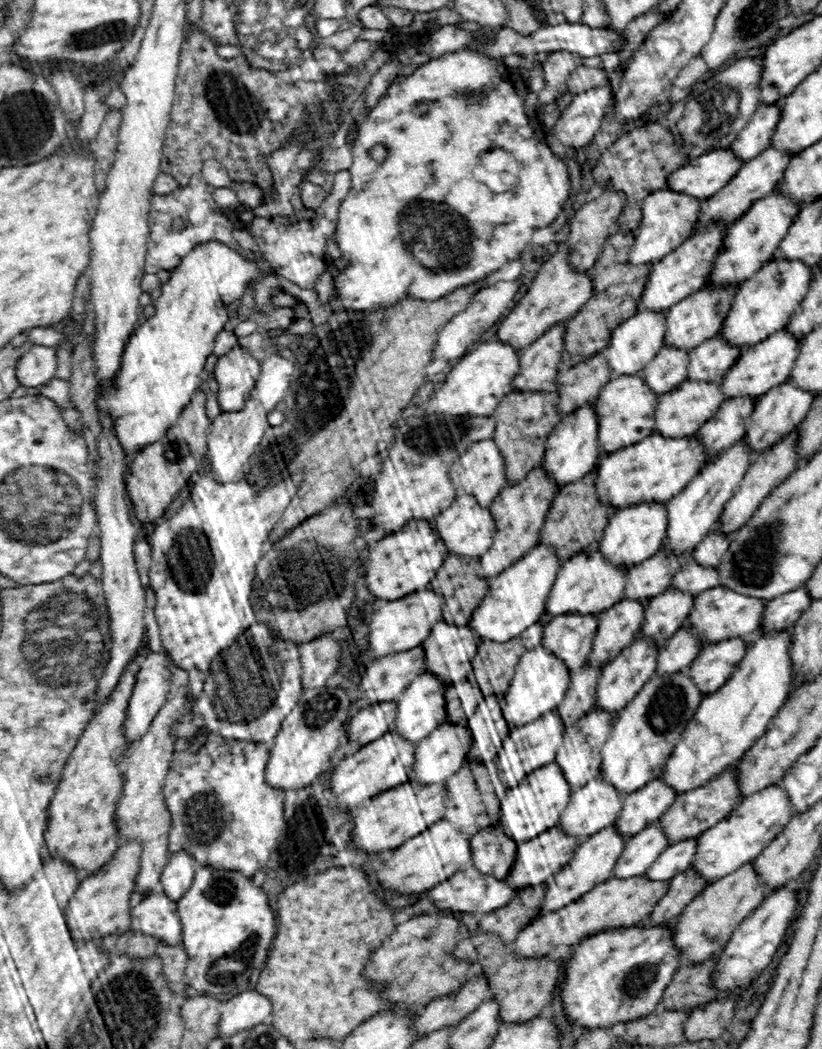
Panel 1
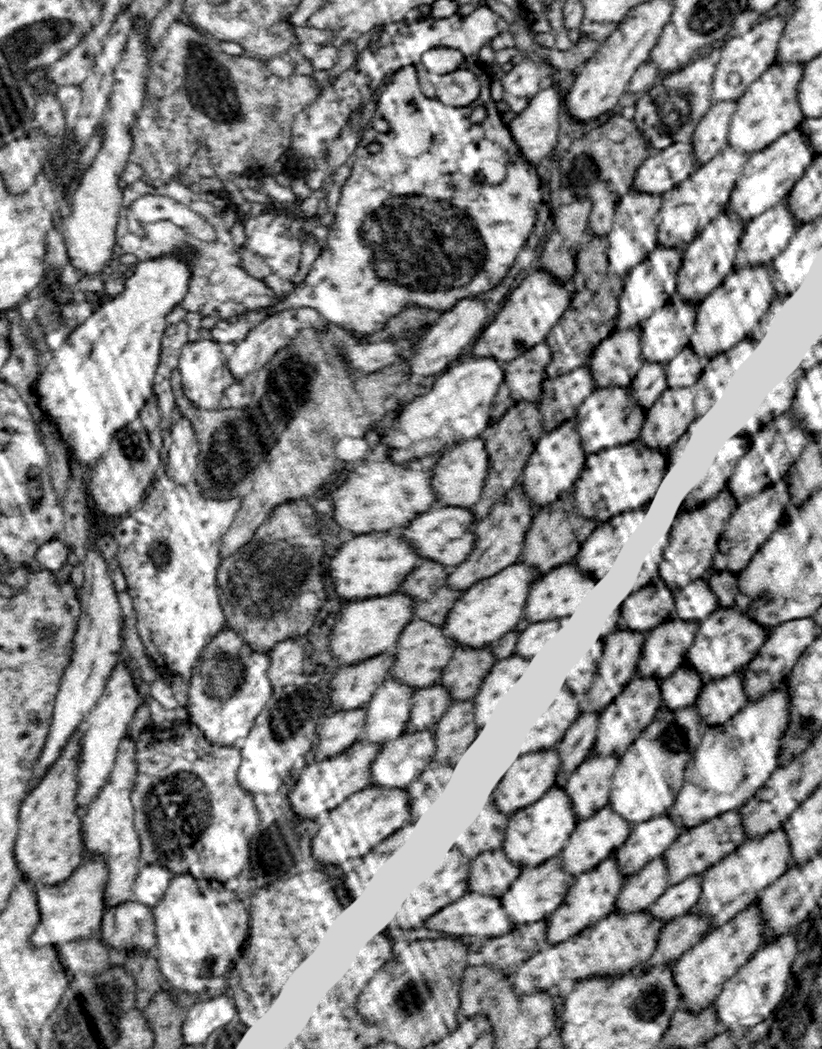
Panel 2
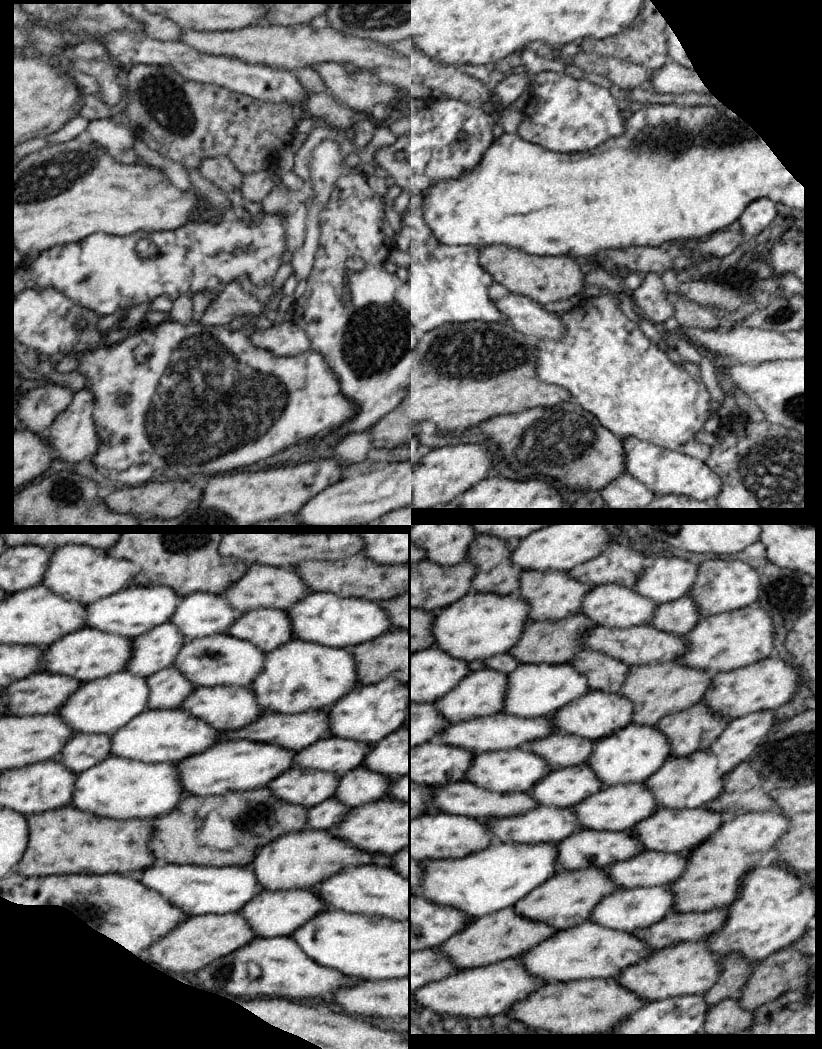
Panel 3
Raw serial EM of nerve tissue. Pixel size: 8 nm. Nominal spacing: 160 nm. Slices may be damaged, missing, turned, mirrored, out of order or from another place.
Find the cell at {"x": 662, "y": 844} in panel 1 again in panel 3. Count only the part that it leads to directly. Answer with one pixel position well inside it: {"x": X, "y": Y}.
{"x": 648, "y": 869}

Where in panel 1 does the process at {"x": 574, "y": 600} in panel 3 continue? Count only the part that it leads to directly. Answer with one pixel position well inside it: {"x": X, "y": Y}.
{"x": 449, "y": 651}

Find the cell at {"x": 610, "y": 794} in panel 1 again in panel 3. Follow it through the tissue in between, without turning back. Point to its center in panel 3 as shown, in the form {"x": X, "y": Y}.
{"x": 621, "y": 808}

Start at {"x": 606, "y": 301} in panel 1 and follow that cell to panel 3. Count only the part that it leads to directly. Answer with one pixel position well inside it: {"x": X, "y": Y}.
{"x": 182, "y": 553}

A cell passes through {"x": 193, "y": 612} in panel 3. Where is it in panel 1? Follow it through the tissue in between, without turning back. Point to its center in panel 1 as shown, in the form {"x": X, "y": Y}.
{"x": 633, "y": 345}

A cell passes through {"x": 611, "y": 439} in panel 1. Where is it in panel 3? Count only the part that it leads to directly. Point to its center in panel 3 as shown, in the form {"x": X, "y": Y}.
{"x": 267, "y": 629}

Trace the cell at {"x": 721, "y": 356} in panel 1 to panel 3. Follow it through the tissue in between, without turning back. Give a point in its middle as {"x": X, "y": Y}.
{"x": 168, "y": 689}

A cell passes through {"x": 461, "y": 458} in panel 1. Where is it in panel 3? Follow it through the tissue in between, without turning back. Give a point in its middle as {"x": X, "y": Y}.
{"x": 389, "y": 539}

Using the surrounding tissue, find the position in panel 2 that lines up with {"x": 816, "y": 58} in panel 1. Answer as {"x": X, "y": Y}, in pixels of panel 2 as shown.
{"x": 787, "y": 36}

